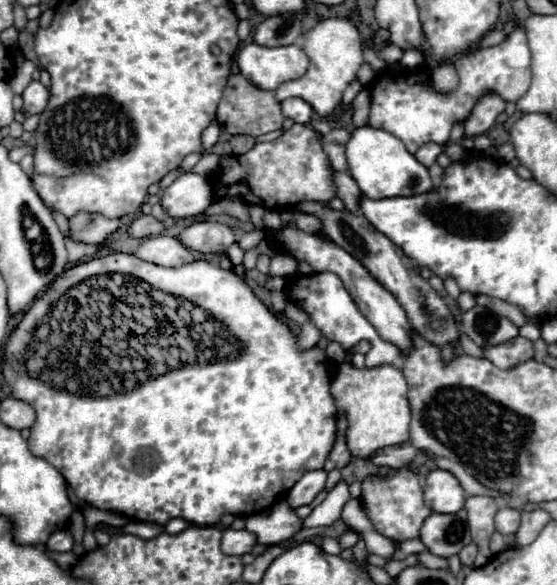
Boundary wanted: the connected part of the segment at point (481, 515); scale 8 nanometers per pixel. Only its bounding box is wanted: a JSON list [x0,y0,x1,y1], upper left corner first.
[464,497,498,567]

